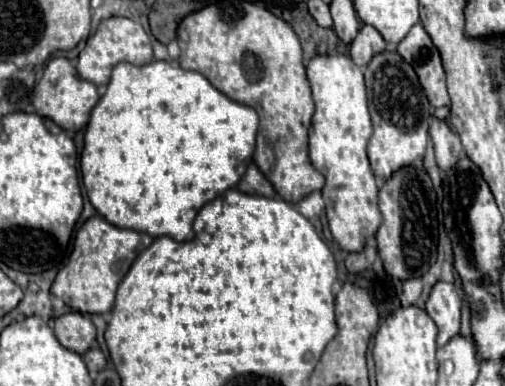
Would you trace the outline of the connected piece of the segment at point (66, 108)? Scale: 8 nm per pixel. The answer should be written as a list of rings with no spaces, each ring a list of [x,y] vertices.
[[[55,57],[47,63],[43,77],[35,85],[35,91],[33,91],[35,111],[43,117],[53,119],[65,131],[79,131],[81,127],[85,127],[89,121],[89,115],[91,115],[91,109],[95,107],[97,101],[99,101],[97,87],[93,83],[81,79],[77,69],[65,57]]]

